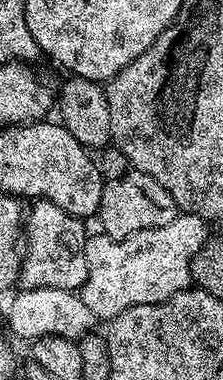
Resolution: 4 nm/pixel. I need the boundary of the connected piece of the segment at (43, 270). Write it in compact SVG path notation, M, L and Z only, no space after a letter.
M39 199L29 208L24 219L24 250L22 253L22 270L18 273L18 283L25 289L64 289L77 292L88 277L88 257L86 256L86 241L88 231L85 231L83 220L74 215L64 213L60 205L52 205L52 201Z

